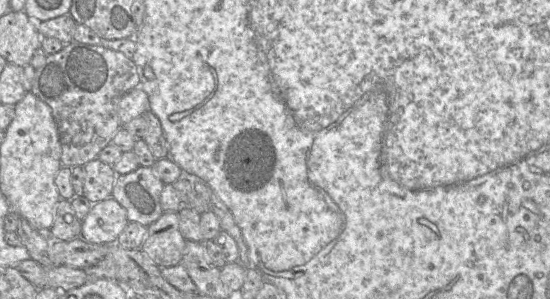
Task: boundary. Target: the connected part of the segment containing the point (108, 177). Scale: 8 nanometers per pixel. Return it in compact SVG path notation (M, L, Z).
M94 159L84 165L84 171L84 197L92 204L95 204L112 196L118 176L112 165L106 164L99 159Z

